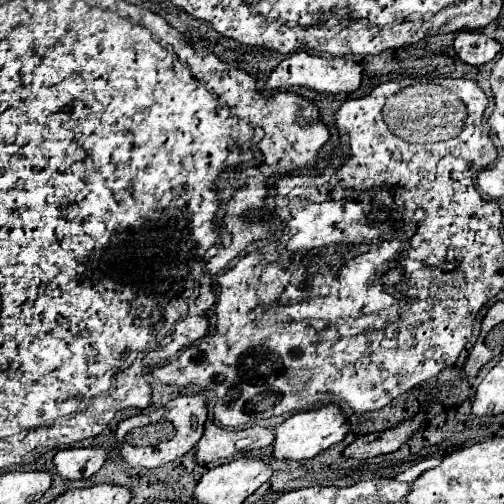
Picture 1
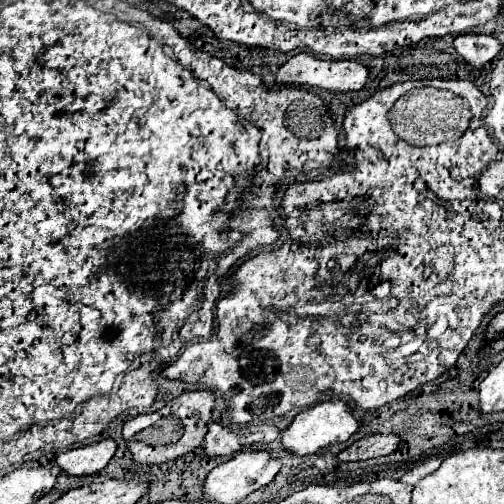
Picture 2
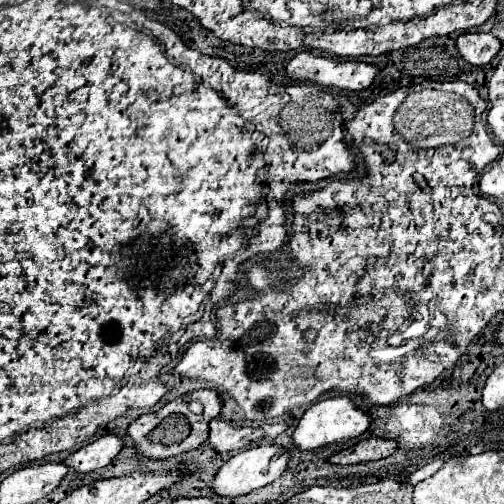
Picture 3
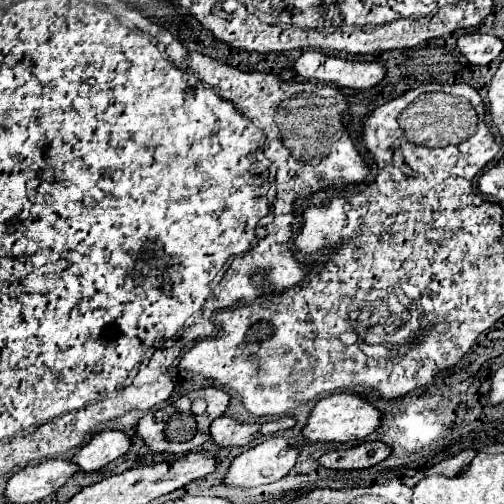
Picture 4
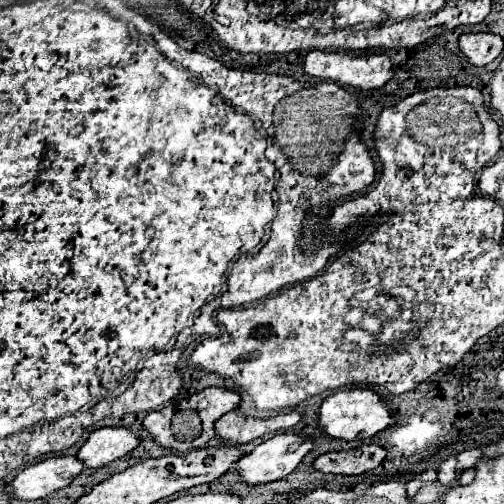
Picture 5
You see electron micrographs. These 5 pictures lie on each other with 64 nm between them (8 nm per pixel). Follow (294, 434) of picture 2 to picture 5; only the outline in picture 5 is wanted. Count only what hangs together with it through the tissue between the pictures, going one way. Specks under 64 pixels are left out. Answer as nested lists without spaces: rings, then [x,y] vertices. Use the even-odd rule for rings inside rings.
[[[352,388],[352,390],[334,392],[324,400],[320,408],[320,428],[330,438],[364,440],[364,438],[372,438],[384,428],[390,428],[392,424],[396,424],[396,418],[392,416],[390,406],[380,398],[380,394],[376,394],[370,388]]]

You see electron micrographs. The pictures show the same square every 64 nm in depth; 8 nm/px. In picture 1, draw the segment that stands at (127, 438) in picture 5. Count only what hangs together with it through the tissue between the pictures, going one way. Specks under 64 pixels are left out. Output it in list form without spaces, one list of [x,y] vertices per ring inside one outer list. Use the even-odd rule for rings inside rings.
[[[110,446],[94,448],[68,448],[54,456],[56,474],[68,480],[82,480],[96,474],[110,454]]]

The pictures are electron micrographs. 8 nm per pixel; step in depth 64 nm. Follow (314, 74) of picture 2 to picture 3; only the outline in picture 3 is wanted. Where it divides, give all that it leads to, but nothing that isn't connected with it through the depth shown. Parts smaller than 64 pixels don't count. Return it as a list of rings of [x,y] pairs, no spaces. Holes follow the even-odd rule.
[[[300,52],[292,58],[286,68],[292,80],[316,82],[322,86],[334,86],[344,90],[364,90],[374,82],[376,68],[372,64],[356,62],[356,60],[338,60],[324,58],[310,52]]]

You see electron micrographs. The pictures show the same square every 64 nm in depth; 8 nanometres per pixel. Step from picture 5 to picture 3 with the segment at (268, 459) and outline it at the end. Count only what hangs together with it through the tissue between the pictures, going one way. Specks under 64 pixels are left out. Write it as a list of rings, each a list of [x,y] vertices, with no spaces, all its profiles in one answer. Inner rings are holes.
[[[260,444],[256,448],[238,452],[216,474],[214,492],[218,496],[222,496],[222,498],[236,498],[236,496],[248,494],[248,492],[252,492],[256,488],[268,486],[270,482],[274,482],[276,478],[282,476],[282,472],[288,468],[288,462],[290,462],[290,454],[284,452],[282,446],[278,446],[278,444]]]

